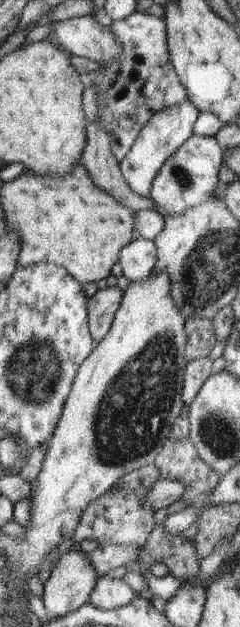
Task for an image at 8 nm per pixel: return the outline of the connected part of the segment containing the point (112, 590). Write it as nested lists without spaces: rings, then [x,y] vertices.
[[[103,577],[95,583],[89,604],[100,610],[115,610],[130,604],[137,596],[123,579]]]

